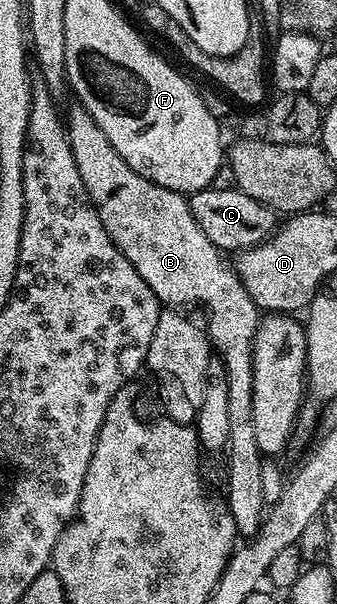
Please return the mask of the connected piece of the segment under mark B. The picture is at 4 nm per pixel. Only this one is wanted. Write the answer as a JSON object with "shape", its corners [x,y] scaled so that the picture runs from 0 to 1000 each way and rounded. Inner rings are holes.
{"shape":[[[217,174],[217,179],[190,192],[193,217],[205,224],[205,238],[211,240],[211,253],[223,253],[223,275],[234,280],[234,293],[246,293],[246,306],[258,313],[264,329],[288,344],[294,353],[294,366],[306,366],[306,373],[318,379],[318,386],[329,392],[329,399],[365,419],[365,425],[377,425],[377,432],[389,432],[389,439],[401,439],[401,445],[412,452],[412,459],[424,459],[424,465],[436,465],[436,472],[448,478],[448,485],[460,485],[469,503],[499,505],[513,512],[537,512],[546,502],[599,502],[608,507],[608,522],[620,526],[614,533],[614,553],[629,579],[638,583],[641,593],[656,596],[656,603],[668,608],[674,618],[674,659],[680,661],[685,710],[680,712],[680,737],[665,748],[662,758],[668,767],[668,813],[662,831],[677,839],[685,856],[703,871],[703,884],[715,889],[748,889],[772,876],[777,861],[789,854],[792,838],[780,829],[777,818],[777,762],[780,755],[763,735],[757,724],[757,709],[751,705],[751,666],[745,664],[745,631],[751,629],[751,566],[757,565],[757,551],[763,550],[763,536],[769,533],[769,512],[757,505],[757,498],[745,498],[745,485],[733,485],[733,478],[721,472],[721,465],[703,457],[700,440],[688,434],[680,435],[671,424],[638,406],[626,406],[626,399],[614,399],[614,391],[602,387],[602,379],[591,379],[591,373],[579,366],[579,359],[567,359],[567,346],[561,344],[561,331],[540,318],[510,316],[484,306],[460,306],[460,300],[448,300],[436,293],[424,293],[412,286],[401,286],[389,280],[389,273],[377,273],[377,267],[365,267],[365,260],[353,260],[353,253],[341,253],[341,247],[329,240],[329,233],[318,233],[318,220],[306,220],[306,214],[294,214],[294,207],[282,207],[282,200],[270,194],[270,187],[258,187],[258,180],[237,174]]]}

